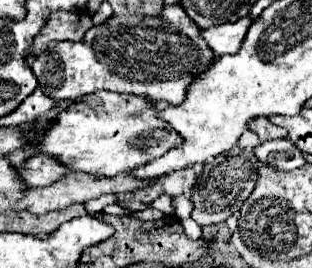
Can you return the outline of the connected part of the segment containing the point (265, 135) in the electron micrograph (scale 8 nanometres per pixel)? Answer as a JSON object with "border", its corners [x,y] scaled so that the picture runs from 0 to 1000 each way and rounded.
{"border":[[[814,440],[814,448],[801,448],[795,455],[795,485],[808,485],[833,515],[833,530],[878,522],[878,515],[917,515],[917,485],[865,463],[859,440]]]}

